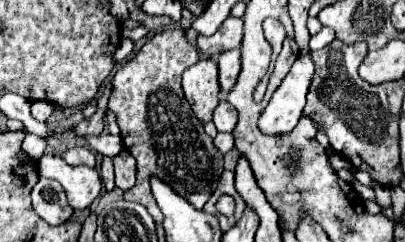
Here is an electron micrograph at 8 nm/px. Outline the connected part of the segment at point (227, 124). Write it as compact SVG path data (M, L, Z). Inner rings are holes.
M220 101L220 105L214 109L214 125L218 131L230 133L236 127L236 109L228 101Z

